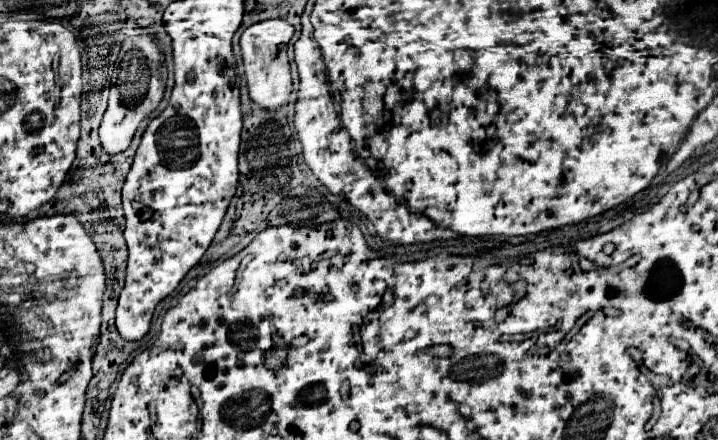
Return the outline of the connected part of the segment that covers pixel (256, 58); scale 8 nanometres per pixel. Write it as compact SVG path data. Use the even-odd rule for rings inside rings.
M264 20L246 28L240 36L242 48L242 64L248 80L248 94L252 102L262 106L268 112L278 110L284 106L292 92L292 78L290 78L290 62L286 56L286 46L294 34L294 28L284 20Z

